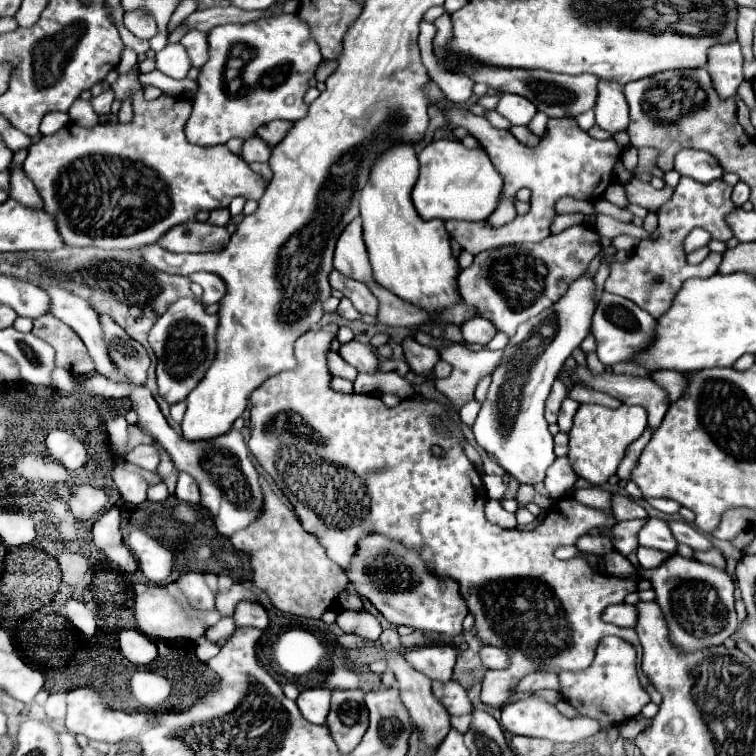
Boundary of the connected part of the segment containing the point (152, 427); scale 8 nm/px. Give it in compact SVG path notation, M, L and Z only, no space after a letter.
M136 387L130 399L132 399L132 407L138 413L138 421L160 441L160 445L164 445L176 469L190 473L198 481L200 495L202 495L200 505L212 513L216 529L224 537L230 537L236 529L248 527L260 513L262 491L258 485L256 467L248 457L248 447L244 447L242 433L232 429L230 433L224 433L208 441L186 441L168 425L156 399L146 387Z

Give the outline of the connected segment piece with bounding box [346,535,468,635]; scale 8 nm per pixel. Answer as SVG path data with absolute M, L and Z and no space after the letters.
M380 535L366 537L360 541L360 549L346 575L358 595L366 597L390 623L444 635L462 633L462 621L468 615L468 609L460 597L458 583L452 579L442 581L436 575L428 573L420 561L420 555L404 549L404 545L388 541L388 537Z

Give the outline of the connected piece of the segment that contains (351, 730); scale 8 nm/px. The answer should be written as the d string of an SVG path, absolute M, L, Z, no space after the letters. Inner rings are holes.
M334 689L326 725L330 729L334 743L338 745L338 751L342 755L350 753L368 729L368 709L364 705L364 693L360 689Z

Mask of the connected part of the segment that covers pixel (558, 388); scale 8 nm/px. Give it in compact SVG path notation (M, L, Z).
M558 379L556 385L552 387L552 393L548 395L548 401L546 401L546 421L548 423L556 423L556 417L558 417L558 411L560 411L560 403L564 401L566 397L566 385Z

